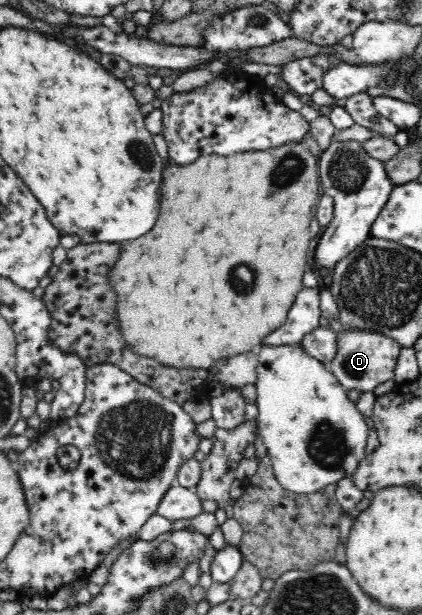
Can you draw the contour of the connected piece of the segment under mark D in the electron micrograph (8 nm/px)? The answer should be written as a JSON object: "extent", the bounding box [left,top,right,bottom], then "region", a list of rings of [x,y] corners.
{"extent":[326,320,403,392],"region":[[[339,320],[327,325],[335,331],[337,349],[335,357],[331,358],[326,366],[345,390],[371,392],[375,386],[393,378],[393,370],[403,348],[399,342],[389,336],[385,337],[380,332],[373,332],[369,328],[345,326]]]}

